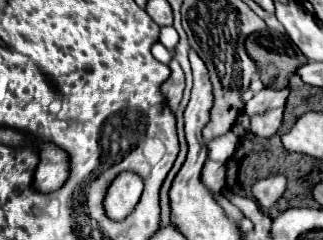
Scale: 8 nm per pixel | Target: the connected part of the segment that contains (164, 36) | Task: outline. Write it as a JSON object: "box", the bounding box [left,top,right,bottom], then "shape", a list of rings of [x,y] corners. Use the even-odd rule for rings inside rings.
{"box":[159,27,179,51],"shape":[[[161,27],[159,43],[163,43],[169,51],[173,51],[175,45],[177,45],[177,41],[179,41],[179,35],[177,35],[177,31],[173,27]]]}

